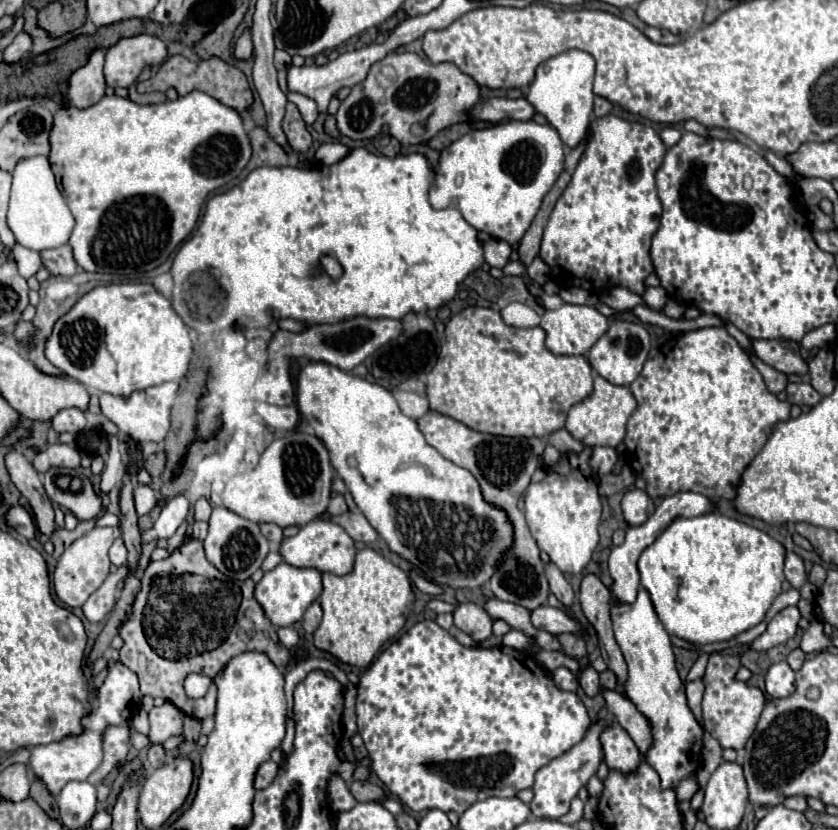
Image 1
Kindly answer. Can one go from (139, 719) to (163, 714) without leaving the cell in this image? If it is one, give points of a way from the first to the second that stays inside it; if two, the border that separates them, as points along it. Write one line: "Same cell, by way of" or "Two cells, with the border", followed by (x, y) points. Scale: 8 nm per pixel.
Two cells, with the border (147, 734), (149, 734), (150, 732), (149, 712)

